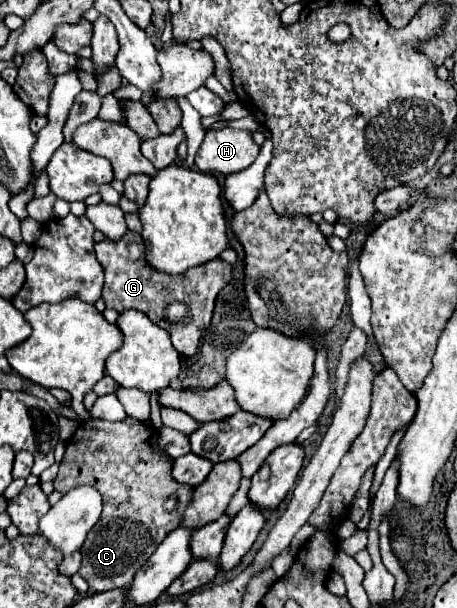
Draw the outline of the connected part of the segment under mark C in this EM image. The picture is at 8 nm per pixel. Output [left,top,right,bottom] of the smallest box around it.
[54,416,194,592]

